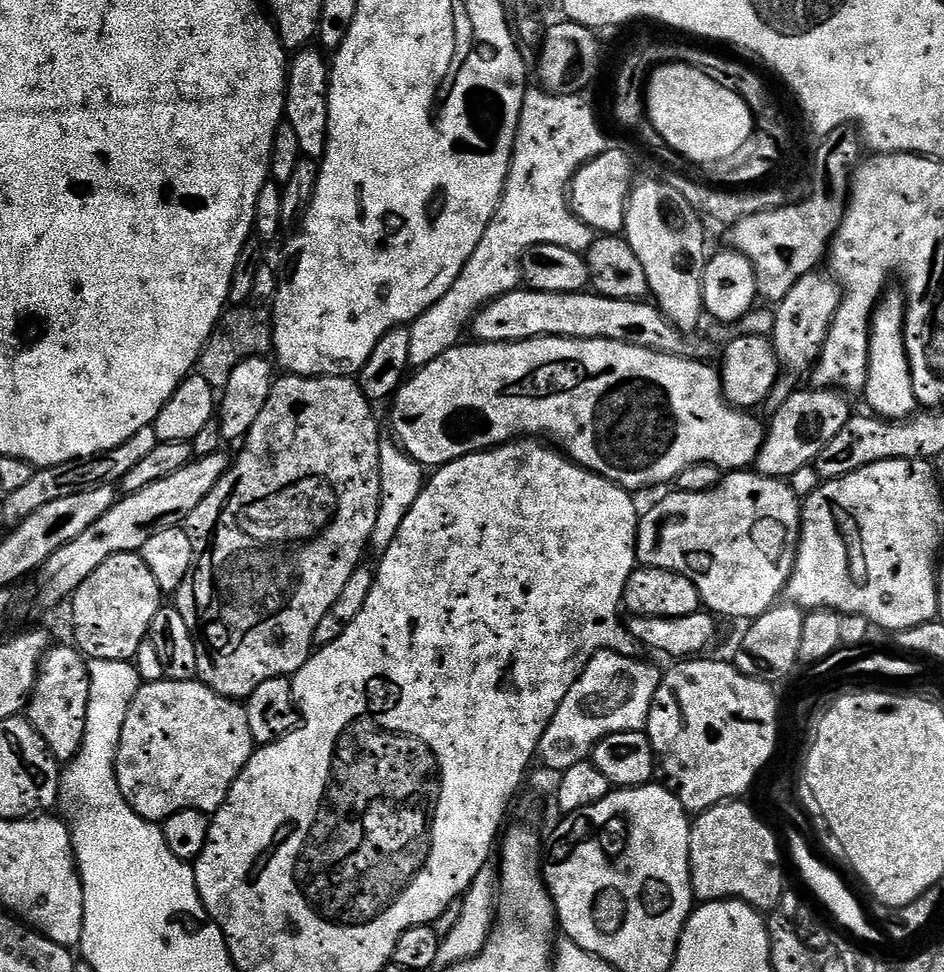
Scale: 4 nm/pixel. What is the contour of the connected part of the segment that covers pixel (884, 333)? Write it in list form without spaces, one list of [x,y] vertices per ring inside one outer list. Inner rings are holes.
[[[889,287],[872,312],[872,325],[868,331],[868,373],[862,397],[868,403],[867,411],[882,420],[906,420],[918,408],[904,345],[905,307],[903,291],[899,287]]]

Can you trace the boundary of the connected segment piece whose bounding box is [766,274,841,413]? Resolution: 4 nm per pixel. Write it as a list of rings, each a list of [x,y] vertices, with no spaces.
[[[809,274],[803,276],[792,287],[790,294],[782,298],[775,305],[774,326],[770,333],[772,348],[776,351],[776,363],[779,365],[779,375],[776,384],[768,394],[766,408],[774,413],[784,405],[786,398],[801,387],[800,379],[811,373],[816,359],[820,356],[822,346],[828,337],[834,314],[840,305],[841,293],[837,285],[827,275]]]

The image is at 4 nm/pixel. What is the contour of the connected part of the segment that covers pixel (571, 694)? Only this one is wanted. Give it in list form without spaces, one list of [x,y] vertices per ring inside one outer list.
[[[596,652],[594,658],[590,658],[574,686],[570,686],[566,698],[562,698],[562,706],[558,706],[558,714],[554,714],[546,734],[542,734],[538,760],[543,767],[565,772],[570,770],[570,766],[585,763],[591,757],[593,747],[602,738],[619,732],[644,732],[647,729],[650,706],[654,702],[662,672],[654,665],[636,658],[635,655],[622,652]]]

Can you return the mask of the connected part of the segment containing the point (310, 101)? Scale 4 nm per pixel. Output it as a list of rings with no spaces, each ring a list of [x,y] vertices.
[[[319,47],[299,49],[288,62],[288,90],[284,93],[284,120],[298,137],[301,157],[319,161],[328,141],[328,77],[330,64]]]

